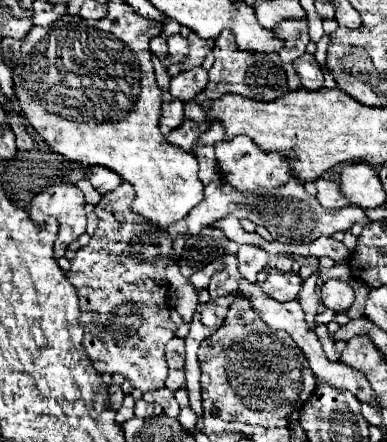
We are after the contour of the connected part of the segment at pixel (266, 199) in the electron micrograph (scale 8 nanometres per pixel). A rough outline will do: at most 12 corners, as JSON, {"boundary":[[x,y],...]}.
{"boundary":[[224,180],[168,238],[198,234],[232,214],[302,244],[370,218],[360,206],[322,208],[290,180],[274,192],[238,192]]}

